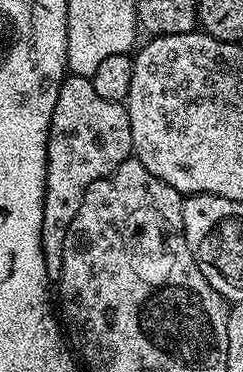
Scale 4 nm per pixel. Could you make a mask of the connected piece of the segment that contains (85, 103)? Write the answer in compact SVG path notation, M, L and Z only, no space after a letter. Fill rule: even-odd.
M67 74L60 85L56 105L50 114L50 132L46 142L46 192L42 218L42 252L48 277L57 281L62 275L64 237L70 222L80 210L80 201L92 181L108 177L124 160L131 158L132 125L125 102L104 101L96 93L93 78Z

